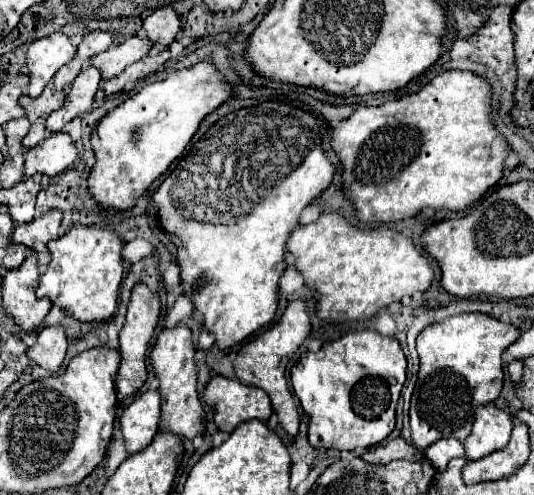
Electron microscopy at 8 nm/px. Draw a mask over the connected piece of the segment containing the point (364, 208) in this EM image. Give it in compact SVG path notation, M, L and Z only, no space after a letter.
M462 70L440 72L416 94L376 108L356 108L348 120L334 128L330 144L342 164L344 196L354 204L356 218L364 224L414 218L426 206L436 210L464 210L502 178L504 158L512 154L490 122L490 84Z

